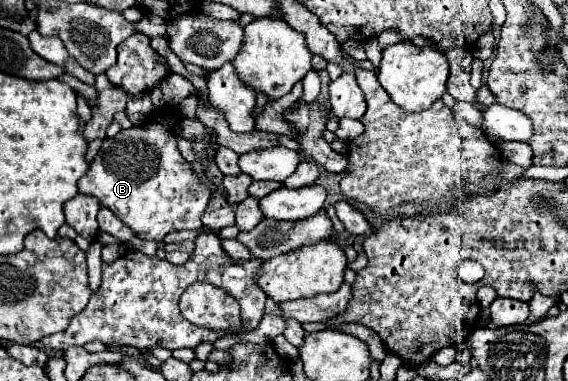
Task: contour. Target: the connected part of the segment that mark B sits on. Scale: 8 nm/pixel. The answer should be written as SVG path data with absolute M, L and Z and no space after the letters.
M165 106L165 108L155 110L153 116L147 118L143 124L131 126L129 130L121 130L115 138L107 138L103 142L103 150L93 158L89 172L79 180L81 194L99 198L99 202L105 208L117 212L115 216L123 224L127 224L135 236L143 240L161 242L169 232L175 232L175 230L199 230L203 226L201 216L211 198L211 190L195 176L193 166L181 156L177 148L175 130L173 130L175 124L177 124L175 108Z

